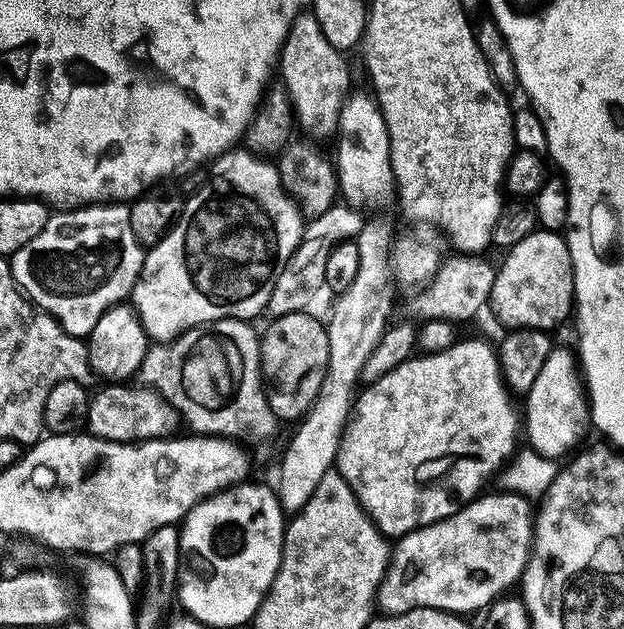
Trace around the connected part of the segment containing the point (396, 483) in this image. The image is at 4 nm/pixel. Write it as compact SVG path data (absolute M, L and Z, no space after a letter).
M456 340L450 349L440 353L415 355L402 361L389 375L381 375L381 379L370 382L363 394L356 396L353 401L353 412L347 419L347 426L339 437L339 453L335 456L337 472L349 483L354 491L355 498L363 506L363 512L375 523L380 533L391 539L398 539L404 533L411 533L414 529L420 529L422 525L432 525L434 521L444 521L446 517L452 517L455 510L463 508L469 501L476 500L479 488L483 480L504 464L505 459L510 458L516 452L515 445L515 409L511 406L512 398L503 383L499 372L499 359L494 348L491 349L483 341L459 341Z

